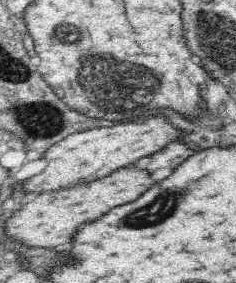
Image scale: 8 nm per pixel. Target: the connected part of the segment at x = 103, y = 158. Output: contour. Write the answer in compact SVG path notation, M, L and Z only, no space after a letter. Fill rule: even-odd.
M158 113L151 114L151 117L142 123L118 122L117 125L111 127L95 128L68 135L46 149L42 157L47 159L47 167L41 173L25 180L22 189L28 193L41 194L65 189L75 183L101 179L119 168L127 167L142 157L163 149L176 137L179 137L179 129L169 124Z

